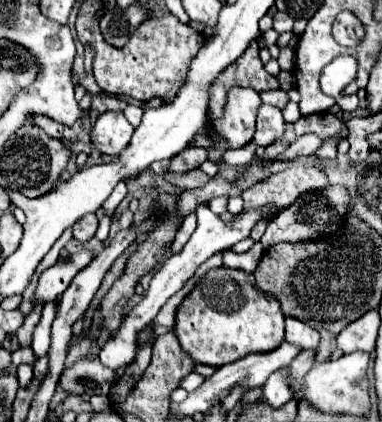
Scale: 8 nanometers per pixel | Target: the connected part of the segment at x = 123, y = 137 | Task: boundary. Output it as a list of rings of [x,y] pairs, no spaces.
[[[106,111],[98,115],[90,131],[90,141],[102,155],[116,157],[116,153],[120,153],[130,143],[132,133],[134,127],[126,121],[122,111]]]

